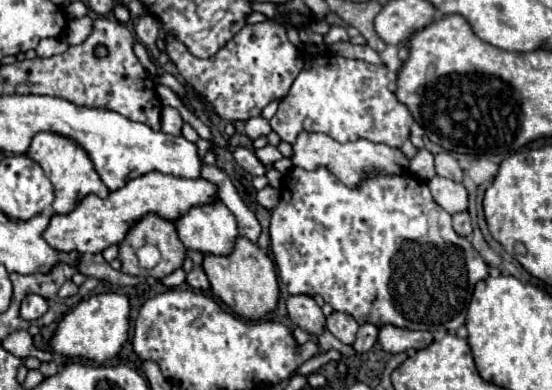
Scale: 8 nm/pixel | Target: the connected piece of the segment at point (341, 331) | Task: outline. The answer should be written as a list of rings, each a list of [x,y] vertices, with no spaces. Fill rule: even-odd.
[[[334,311],[330,317],[326,317],[326,329],[338,337],[342,343],[352,345],[356,339],[356,331],[358,331],[358,323],[348,315],[348,313],[338,313]]]

